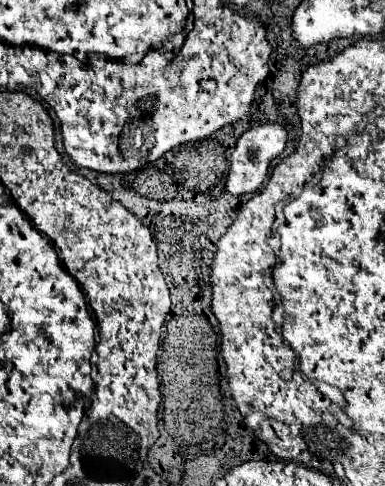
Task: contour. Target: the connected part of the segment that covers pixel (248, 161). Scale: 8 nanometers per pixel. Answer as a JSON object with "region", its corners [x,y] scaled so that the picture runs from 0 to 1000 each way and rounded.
{"region":[[[717,253],[665,257],[655,265],[644,265],[639,274],[629,274],[618,282],[618,294],[613,294],[603,319],[597,319],[597,352],[592,352],[592,368],[587,368],[582,389],[603,401],[660,397],[686,372],[686,364],[696,356],[696,344],[701,344],[701,331],[738,311],[743,286],[748,286],[743,265],[732,257],[717,257]]]}

